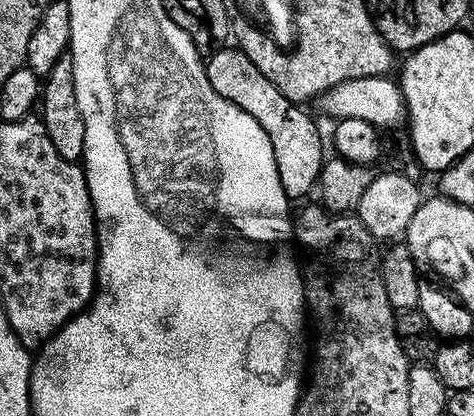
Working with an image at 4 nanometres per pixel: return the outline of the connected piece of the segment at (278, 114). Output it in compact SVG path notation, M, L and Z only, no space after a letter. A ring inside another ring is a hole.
M222 48L208 55L205 71L211 88L215 88L223 100L231 100L231 104L243 108L243 112L255 116L255 120L259 120L259 128L267 132L285 195L290 200L297 200L307 197L312 190L314 193L321 181L321 169L327 161L327 153L321 147L321 134L305 108L283 96L283 92L279 92L279 88L275 88L275 84L271 84L255 64L251 64L249 55L242 50Z

